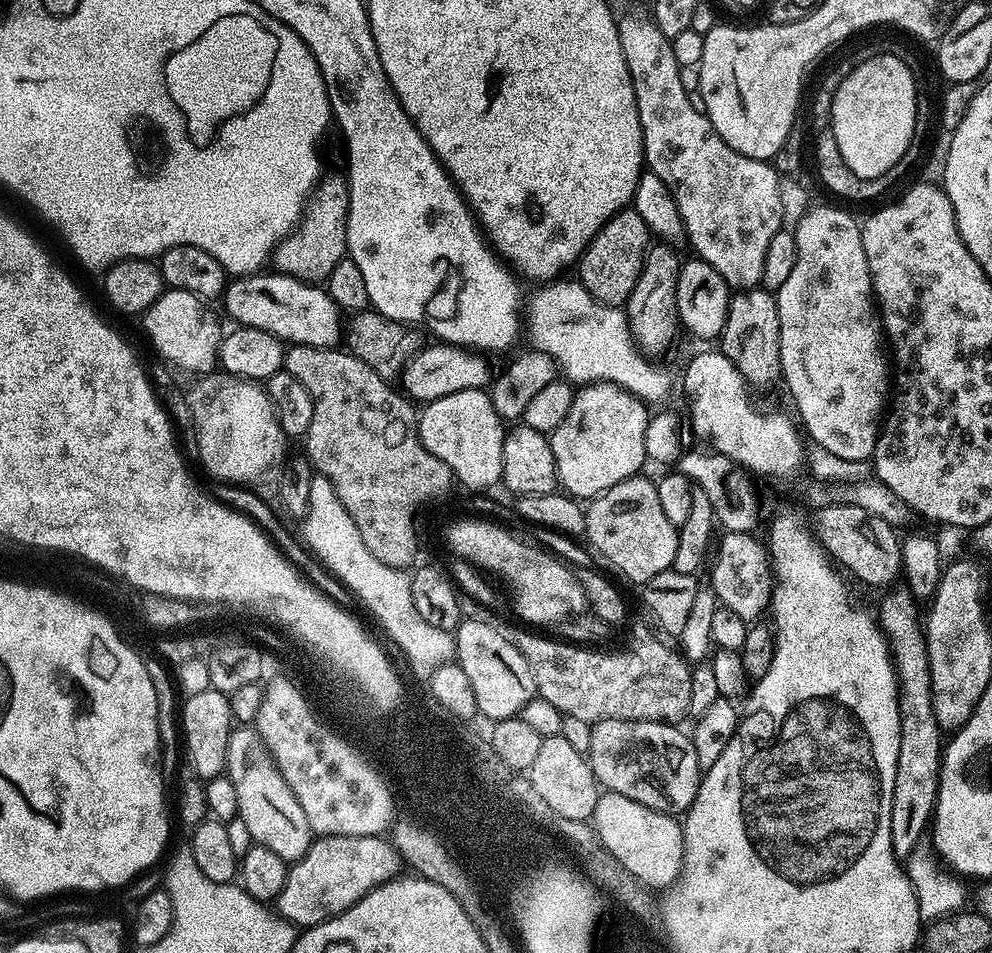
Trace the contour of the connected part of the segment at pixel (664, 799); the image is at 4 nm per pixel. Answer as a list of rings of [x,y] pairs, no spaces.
[[[597,720],[591,725],[591,729],[586,755],[601,789],[617,792],[626,798],[634,798],[634,802],[642,802],[642,806],[655,812],[687,812],[698,794],[698,786],[702,779],[702,769],[698,762],[698,754],[692,745],[691,735],[684,733],[683,736],[677,725],[659,720]]]

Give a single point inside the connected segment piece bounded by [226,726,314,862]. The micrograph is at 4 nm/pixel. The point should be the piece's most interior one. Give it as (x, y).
(275, 818)

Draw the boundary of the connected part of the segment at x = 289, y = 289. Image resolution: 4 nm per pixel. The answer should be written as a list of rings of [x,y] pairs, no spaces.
[[[253,274],[233,279],[222,301],[237,325],[274,334],[289,345],[305,344],[315,348],[336,348],[342,340],[342,310],[328,297],[323,287],[313,286],[283,274]]]

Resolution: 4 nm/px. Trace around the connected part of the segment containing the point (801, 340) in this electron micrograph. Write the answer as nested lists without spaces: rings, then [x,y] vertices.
[[[807,211],[801,215],[801,220],[794,225],[796,233],[796,261],[794,270],[790,270],[790,278],[782,282],[782,286],[774,293],[776,305],[778,306],[778,322],[780,323],[780,370],[782,373],[782,384],[788,387],[792,400],[796,403],[796,412],[800,415],[799,423],[804,423],[803,431],[812,435],[811,441],[821,444],[830,454],[838,454],[838,458],[847,460],[868,460],[876,451],[876,438],[878,429],[882,424],[884,412],[884,399],[890,396],[890,360],[886,355],[886,336],[882,331],[882,321],[878,315],[878,304],[874,299],[872,291],[872,275],[870,266],[866,262],[866,250],[862,250],[862,238],[860,230],[838,230],[838,226],[846,222],[820,222],[824,226],[814,226],[814,214]]]

